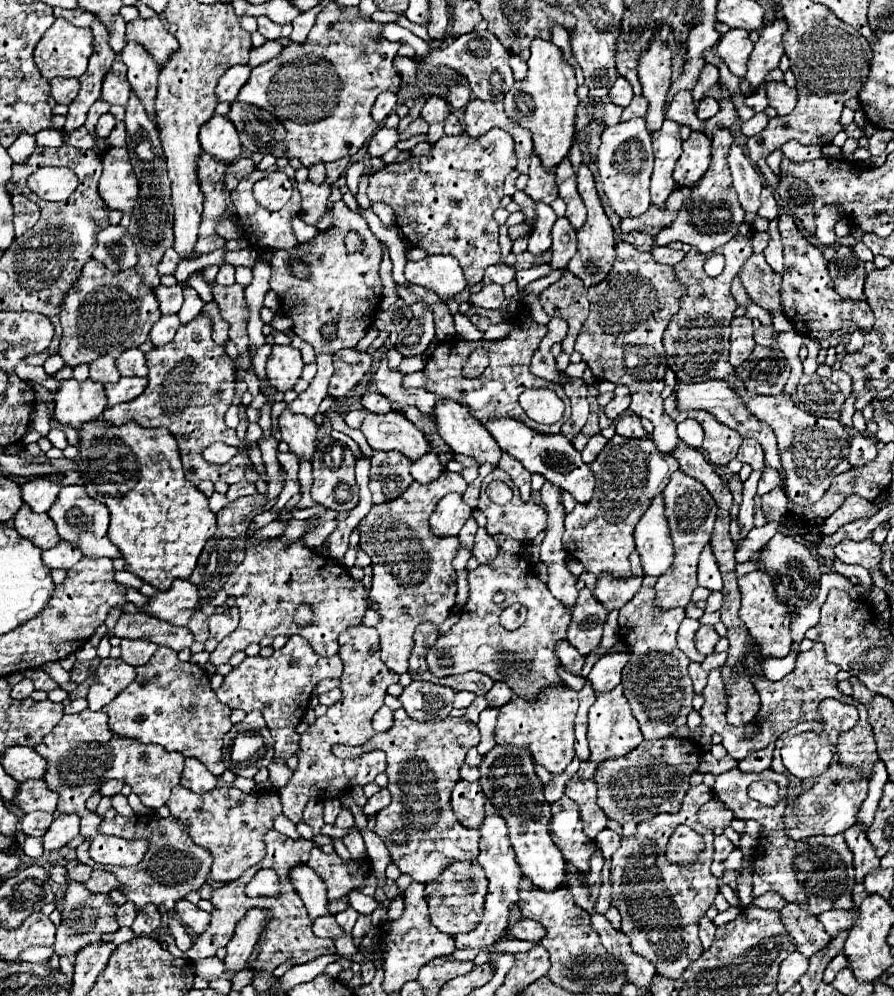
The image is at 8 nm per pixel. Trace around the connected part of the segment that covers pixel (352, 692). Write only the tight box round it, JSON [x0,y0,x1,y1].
[279,624,399,822]

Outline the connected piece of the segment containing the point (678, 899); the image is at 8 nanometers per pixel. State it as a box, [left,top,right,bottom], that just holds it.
[611,784,719,978]

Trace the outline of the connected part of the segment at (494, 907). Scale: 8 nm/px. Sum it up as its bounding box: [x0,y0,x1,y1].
[455,814,521,948]

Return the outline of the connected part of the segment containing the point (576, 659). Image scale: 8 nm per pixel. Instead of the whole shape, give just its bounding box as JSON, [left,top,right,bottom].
[555,640,585,676]

